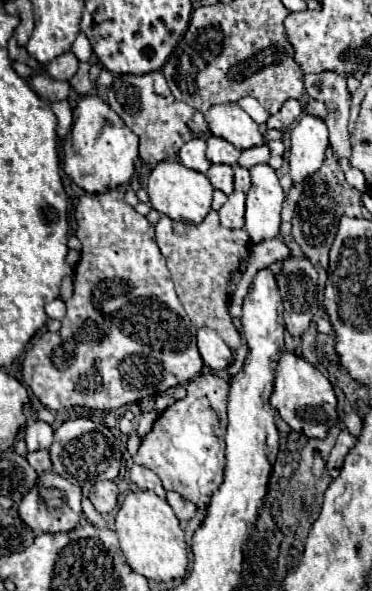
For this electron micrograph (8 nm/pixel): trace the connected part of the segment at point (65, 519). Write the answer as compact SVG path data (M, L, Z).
M45 471L41 473L37 487L33 487L33 491L29 491L29 495L25 495L25 499L19 503L19 515L35 533L69 533L83 515L81 487L61 479L51 471Z

